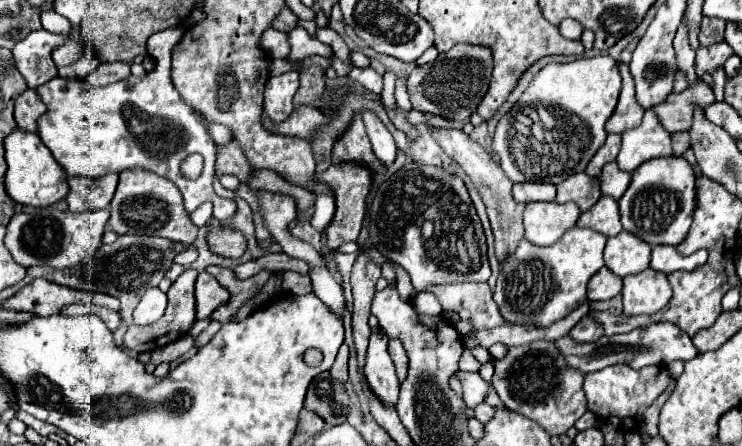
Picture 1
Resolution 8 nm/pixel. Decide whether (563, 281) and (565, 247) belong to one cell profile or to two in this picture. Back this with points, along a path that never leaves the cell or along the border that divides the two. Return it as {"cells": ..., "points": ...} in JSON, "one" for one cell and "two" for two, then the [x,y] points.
{"cells":"one","points":[[560,278],[564,265]]}

